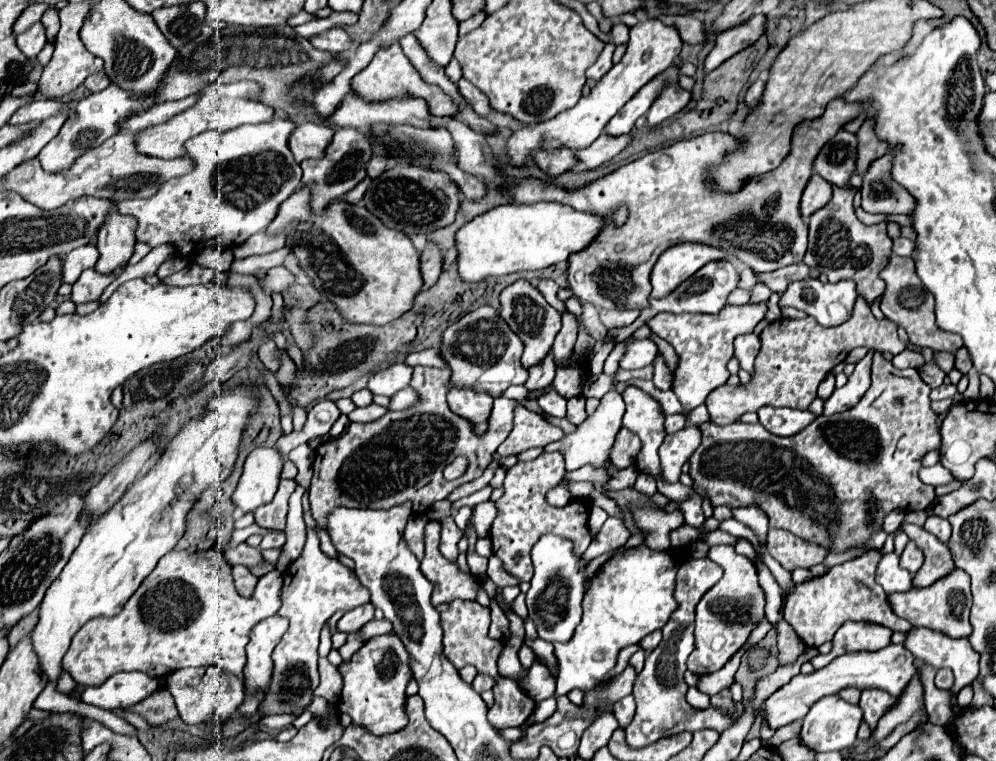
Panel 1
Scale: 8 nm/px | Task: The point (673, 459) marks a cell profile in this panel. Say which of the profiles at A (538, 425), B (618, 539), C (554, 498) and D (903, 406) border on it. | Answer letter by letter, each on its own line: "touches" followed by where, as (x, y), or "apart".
A: apart
B: apart
C: apart
D: touches (698, 445)

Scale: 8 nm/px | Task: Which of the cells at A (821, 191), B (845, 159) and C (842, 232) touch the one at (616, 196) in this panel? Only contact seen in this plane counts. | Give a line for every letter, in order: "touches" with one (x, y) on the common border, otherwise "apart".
A: touches (800, 199)
B: touches (820, 149)
C: touches (807, 241)

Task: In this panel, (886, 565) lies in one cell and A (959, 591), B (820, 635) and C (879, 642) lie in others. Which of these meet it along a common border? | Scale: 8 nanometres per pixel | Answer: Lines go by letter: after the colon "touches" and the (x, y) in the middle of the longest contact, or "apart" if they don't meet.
A: touches (899, 592)
B: touches (875, 578)
C: apart

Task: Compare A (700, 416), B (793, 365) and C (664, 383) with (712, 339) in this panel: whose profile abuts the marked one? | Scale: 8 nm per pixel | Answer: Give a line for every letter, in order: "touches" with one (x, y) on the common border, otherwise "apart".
A: touches (697, 406)
B: touches (712, 390)
C: touches (672, 379)

